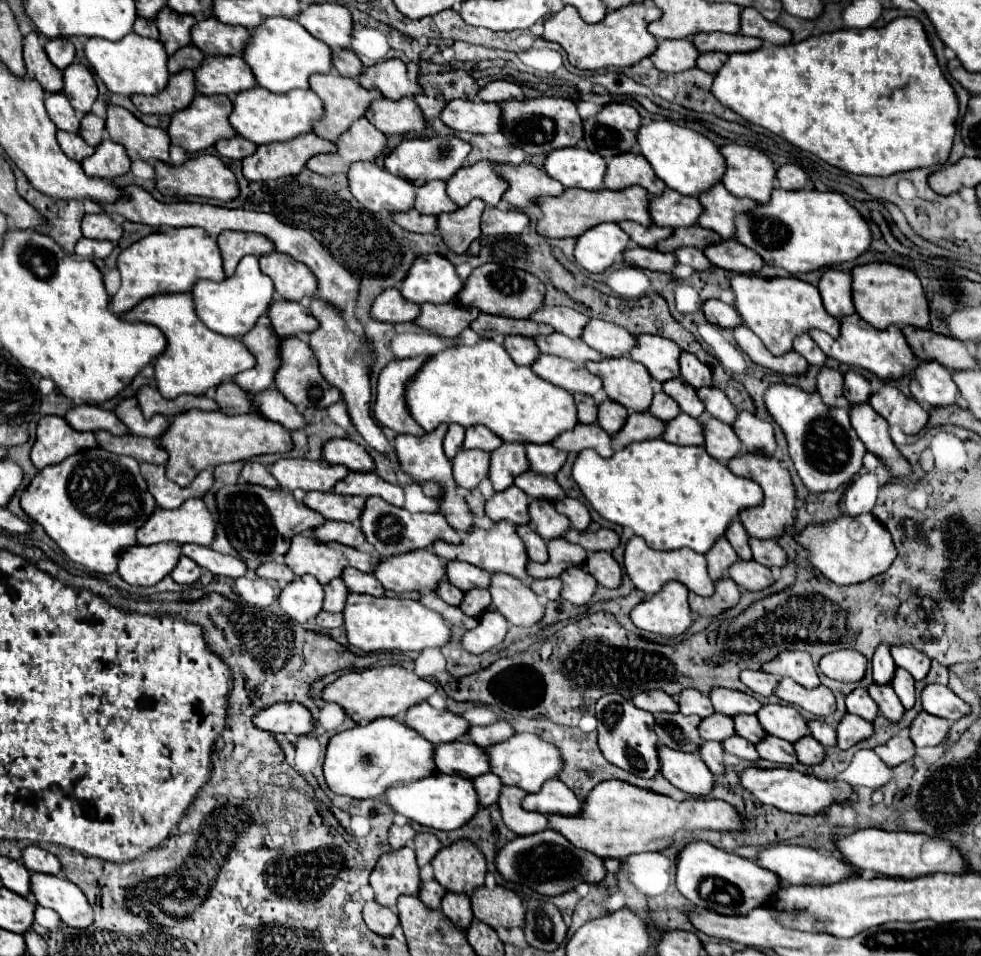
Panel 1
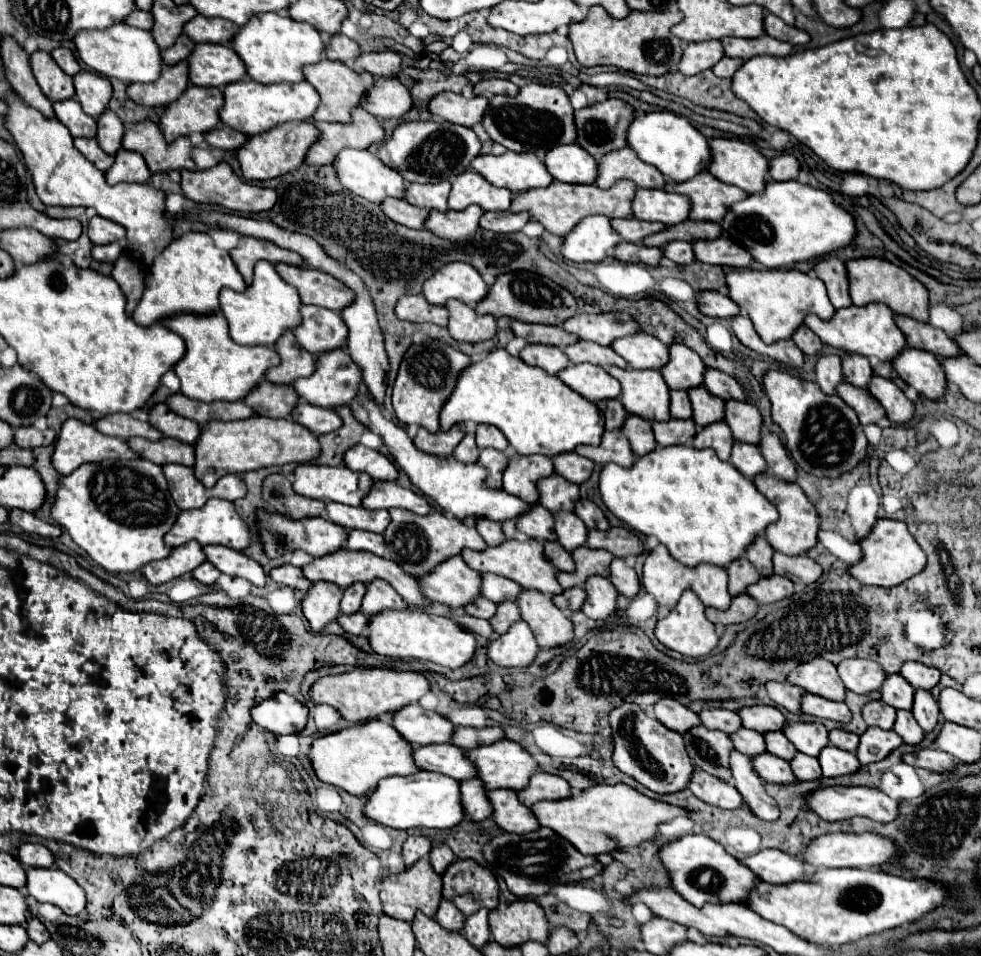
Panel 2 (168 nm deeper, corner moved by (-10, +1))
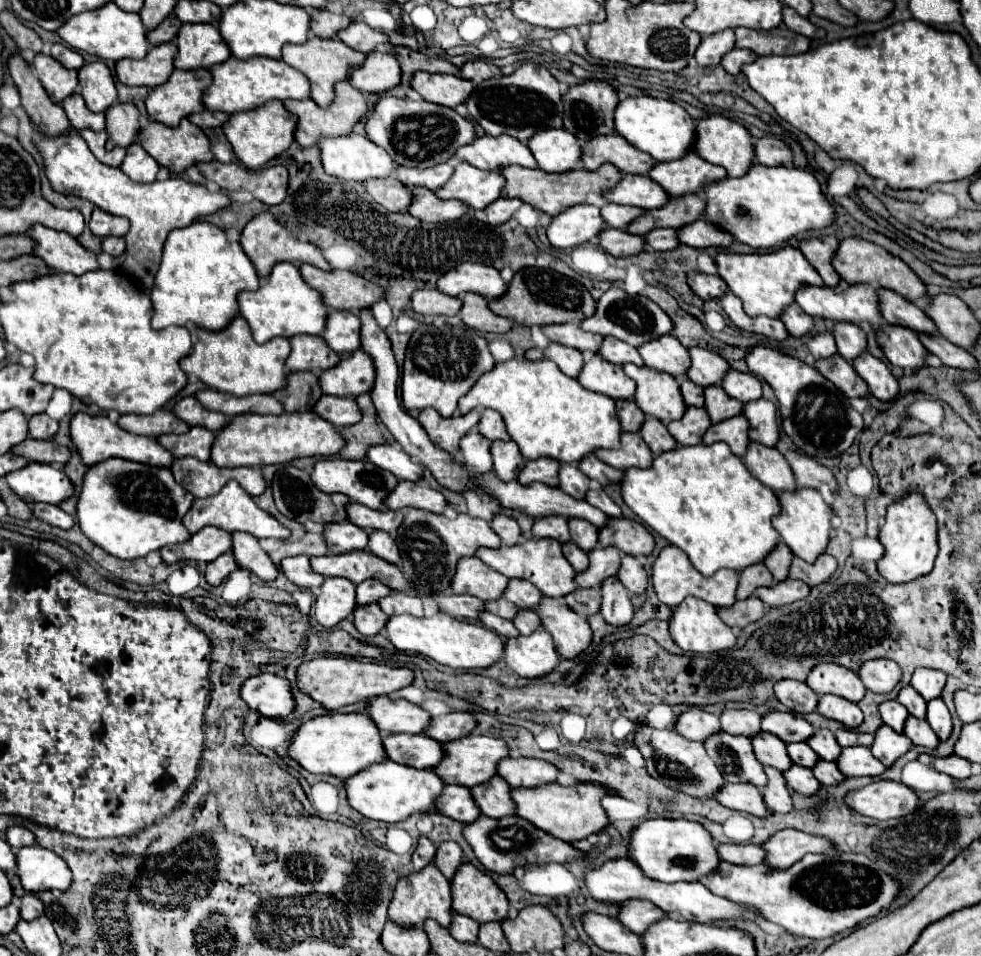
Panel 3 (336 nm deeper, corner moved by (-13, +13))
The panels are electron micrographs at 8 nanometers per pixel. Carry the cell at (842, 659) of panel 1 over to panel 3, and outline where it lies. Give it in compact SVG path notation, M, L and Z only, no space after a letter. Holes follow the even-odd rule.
M869 660L861 666L859 676L867 686L867 690L877 694L887 694L899 684L903 672L893 660Z

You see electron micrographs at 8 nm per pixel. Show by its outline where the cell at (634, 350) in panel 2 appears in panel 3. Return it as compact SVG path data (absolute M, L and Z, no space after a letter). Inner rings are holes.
M663 336L659 340L647 342L639 348L645 364L657 372L665 372L673 378L685 376L689 370L689 350L677 342L673 336Z

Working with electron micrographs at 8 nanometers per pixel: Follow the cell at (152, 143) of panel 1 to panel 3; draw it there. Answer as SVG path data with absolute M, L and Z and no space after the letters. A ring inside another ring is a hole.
M183 118L177 128L169 128L165 124L151 122L145 130L139 132L139 140L147 142L141 146L149 152L149 156L153 156L159 162L159 166L165 166L173 174L183 174L189 166L193 166L197 162L211 162L213 160L209 138L203 134L203 130L199 126L191 124L187 118Z

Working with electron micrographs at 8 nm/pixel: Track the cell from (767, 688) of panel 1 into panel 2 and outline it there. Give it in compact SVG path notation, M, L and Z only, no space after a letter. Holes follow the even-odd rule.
M770 680L770 682L766 682L766 690L768 690L768 696L770 696L776 704L788 708L788 710L794 712L794 714L800 712L800 696L802 696L802 692L804 692L802 688L792 686L792 684L788 684L788 682L774 682L774 680Z

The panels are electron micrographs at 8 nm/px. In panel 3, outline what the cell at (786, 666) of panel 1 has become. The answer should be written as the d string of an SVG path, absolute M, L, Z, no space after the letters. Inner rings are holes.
M833 662L817 664L807 678L807 686L819 696L833 694L833 696L847 698L849 702L855 702L855 704L861 702L867 692L865 684L853 670L847 670Z

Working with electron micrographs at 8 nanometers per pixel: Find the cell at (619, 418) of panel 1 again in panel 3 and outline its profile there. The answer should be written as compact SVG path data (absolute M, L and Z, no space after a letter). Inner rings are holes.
M647 416L643 428L641 428L641 438L649 444L649 448L653 450L653 454L663 454L663 452L669 452L673 448L677 448L677 440L669 434L667 426L657 422L657 418L651 418Z

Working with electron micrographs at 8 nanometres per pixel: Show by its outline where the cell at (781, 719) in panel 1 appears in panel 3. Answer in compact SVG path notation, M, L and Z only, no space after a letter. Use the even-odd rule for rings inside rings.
M817 730L817 732L807 740L807 744L809 744L823 760L837 762L837 758L841 756L841 746L837 744L835 736L833 736L829 730Z

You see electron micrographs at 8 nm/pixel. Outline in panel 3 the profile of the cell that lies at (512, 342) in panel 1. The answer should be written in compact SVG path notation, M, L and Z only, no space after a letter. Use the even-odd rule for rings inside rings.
M549 344L547 350L533 348L525 354L525 358L527 360L551 360L569 378L577 378L577 374L581 372L581 366L583 366L583 354L579 350L573 350L573 348L567 348L561 344Z

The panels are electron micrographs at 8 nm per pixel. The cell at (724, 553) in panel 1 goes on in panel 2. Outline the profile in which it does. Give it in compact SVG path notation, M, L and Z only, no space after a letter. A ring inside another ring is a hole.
M740 558L738 562L732 562L726 568L726 572L728 572L728 592L732 596L742 594L748 584L758 582L758 578L760 578L758 570L754 570L754 566L746 558Z

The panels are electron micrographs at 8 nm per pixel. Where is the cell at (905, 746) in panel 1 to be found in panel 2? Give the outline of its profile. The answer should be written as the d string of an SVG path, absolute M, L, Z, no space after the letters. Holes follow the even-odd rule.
M922 748L914 754L904 754L902 760L910 766L920 766L934 772L950 772L956 768L956 760L950 754L934 748Z

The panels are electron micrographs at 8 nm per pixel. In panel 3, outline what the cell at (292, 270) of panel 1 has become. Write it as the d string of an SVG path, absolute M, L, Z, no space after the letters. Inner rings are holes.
M301 264L305 282L321 290L323 300L333 310L363 310L385 298L385 290L375 282L367 282L363 276L347 270L317 270L315 266Z

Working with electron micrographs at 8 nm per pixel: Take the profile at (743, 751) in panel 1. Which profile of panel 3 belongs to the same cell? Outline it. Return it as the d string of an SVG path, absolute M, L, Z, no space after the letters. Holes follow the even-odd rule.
M793 764L787 772L783 772L783 776L787 780L787 786L801 796L815 796L821 788L817 778L813 778L813 772L809 768L803 768L797 764Z

